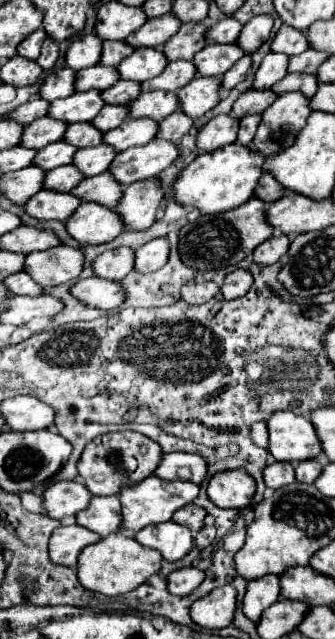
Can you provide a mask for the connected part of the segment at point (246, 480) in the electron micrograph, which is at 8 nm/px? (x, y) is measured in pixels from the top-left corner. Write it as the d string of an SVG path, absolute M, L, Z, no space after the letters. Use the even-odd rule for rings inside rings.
M223 471L209 479L207 495L217 507L245 509L255 495L255 481L245 471Z

